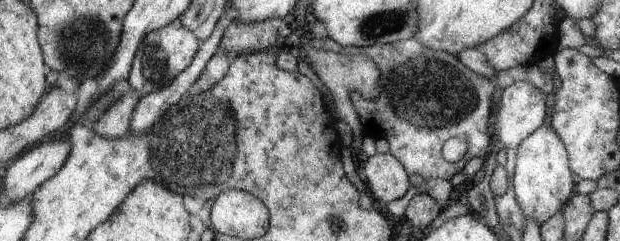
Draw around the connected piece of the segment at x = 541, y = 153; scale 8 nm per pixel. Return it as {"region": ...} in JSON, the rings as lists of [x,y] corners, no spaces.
{"region":[[[542,125],[536,132],[527,136],[517,148],[517,164],[513,172],[513,190],[516,202],[525,217],[546,222],[556,214],[563,204],[571,199],[573,193],[573,174],[567,162],[568,150],[560,140],[560,136],[553,130]]]}

